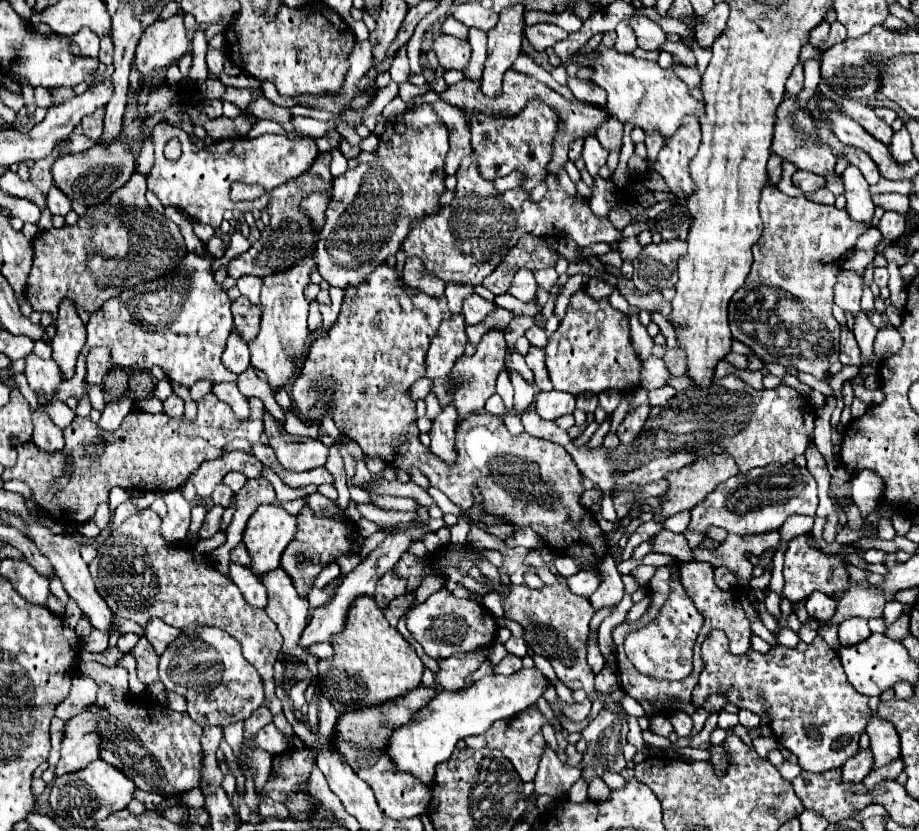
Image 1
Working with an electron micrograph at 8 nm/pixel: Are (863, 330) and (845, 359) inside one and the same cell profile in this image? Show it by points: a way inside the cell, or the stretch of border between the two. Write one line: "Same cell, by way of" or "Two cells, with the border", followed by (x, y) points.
Two cells, with the border (853, 331), (854, 337), (856, 338), (856, 341), (858, 342), (858, 345), (861, 349), (861, 356), (863, 356), (863, 364)

